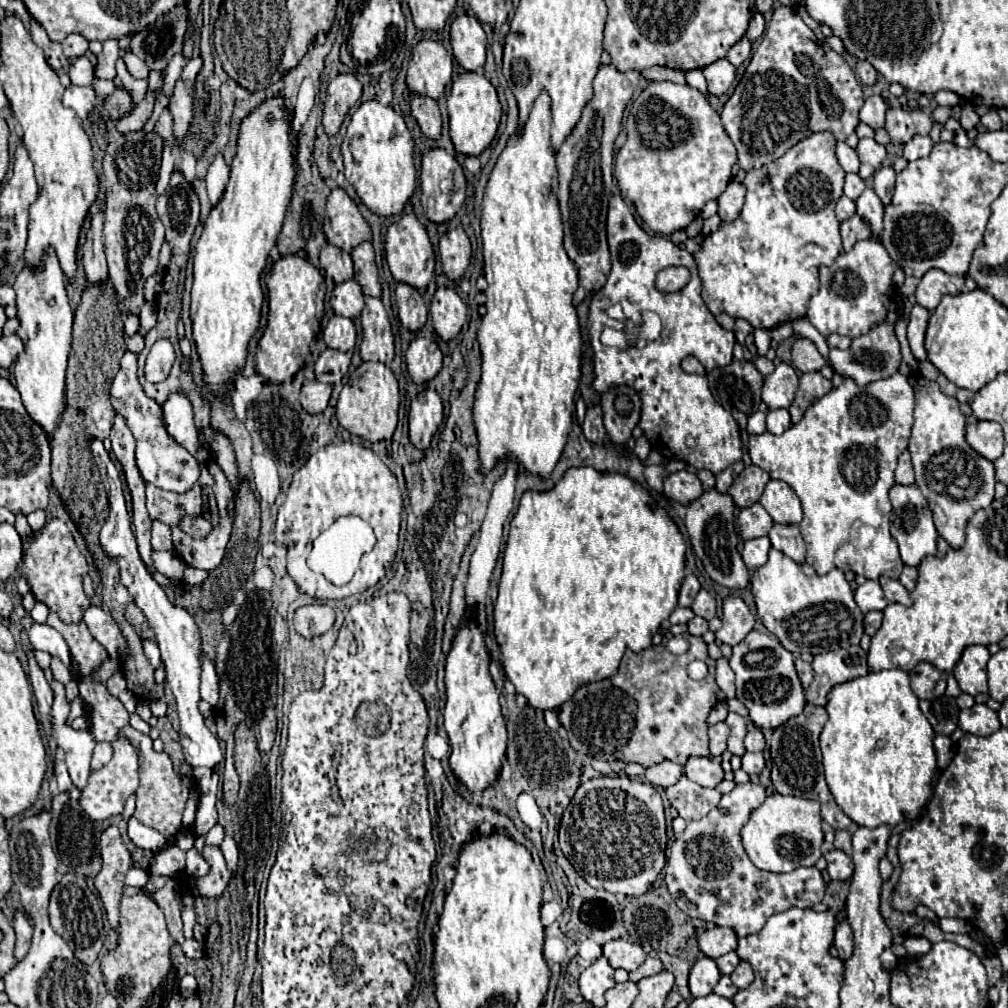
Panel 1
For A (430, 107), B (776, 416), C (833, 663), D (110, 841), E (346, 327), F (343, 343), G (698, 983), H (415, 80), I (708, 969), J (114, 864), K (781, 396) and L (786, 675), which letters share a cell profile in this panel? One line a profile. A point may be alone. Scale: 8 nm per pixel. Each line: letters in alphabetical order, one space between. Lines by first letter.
A
B
C
D J
E F
G I
H
K
L

